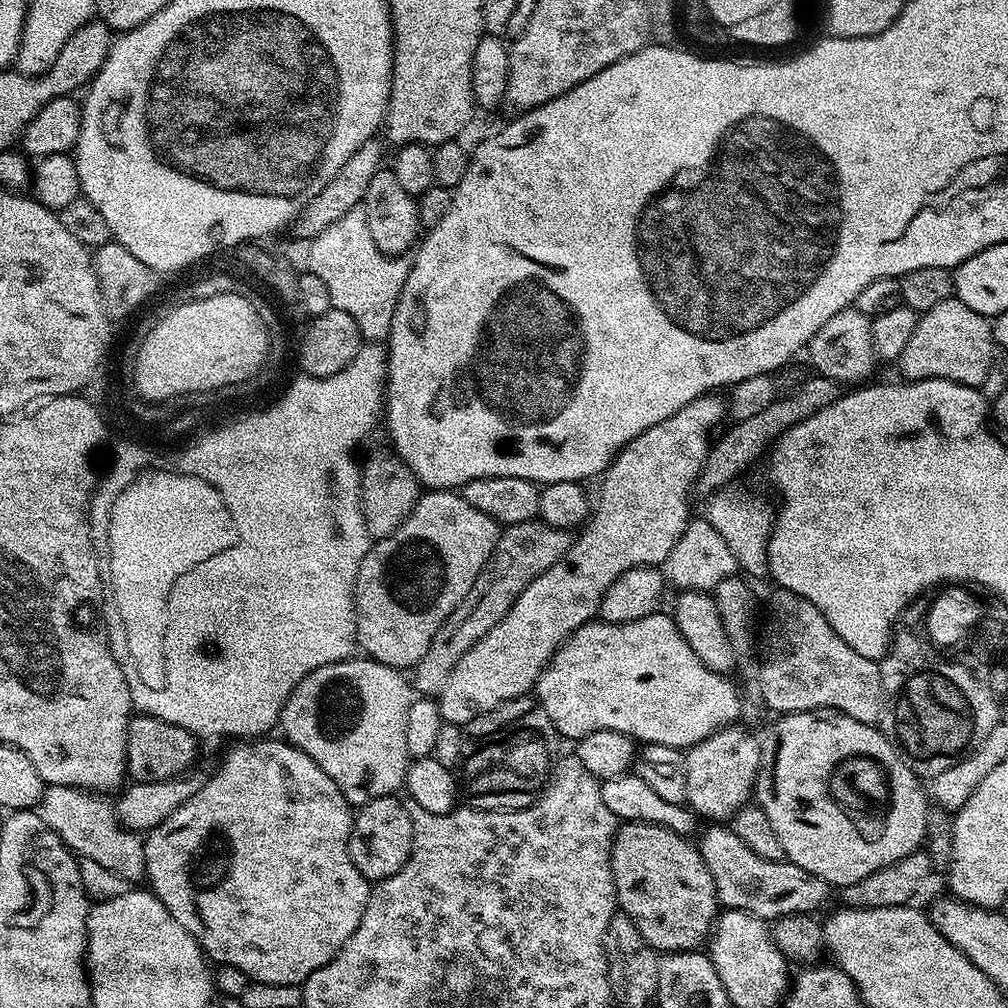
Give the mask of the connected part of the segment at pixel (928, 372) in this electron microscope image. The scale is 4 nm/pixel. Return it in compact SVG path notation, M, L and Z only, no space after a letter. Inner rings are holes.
M953 298L938 302L934 310L926 310L917 319L914 334L906 350L902 350L898 367L905 381L949 380L980 388L986 376L994 369L992 359L998 349L992 337L992 322L976 310L970 309L965 302Z

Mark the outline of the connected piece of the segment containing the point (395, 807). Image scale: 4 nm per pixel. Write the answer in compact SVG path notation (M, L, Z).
M399 795L383 796L359 805L352 817L352 833L348 845L354 866L358 866L358 870L369 882L385 880L398 874L412 853L412 827L404 800Z

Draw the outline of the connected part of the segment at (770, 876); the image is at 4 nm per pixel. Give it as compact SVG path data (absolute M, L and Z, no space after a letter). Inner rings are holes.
M708 826L704 833L699 833L698 847L702 854L702 862L706 862L706 870L710 870L710 878L714 878L716 899L725 909L734 912L745 912L765 922L771 922L790 914L816 914L828 900L830 886L822 878L810 874L810 870L802 870L802 866L794 866L788 859L767 860L758 858L738 834L734 834L728 826Z

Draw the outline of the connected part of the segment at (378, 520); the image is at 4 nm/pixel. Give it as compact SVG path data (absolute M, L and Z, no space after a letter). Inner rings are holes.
M387 443L384 444L369 450L360 470L360 509L364 511L366 530L372 538L394 534L422 495L422 485L410 466L406 466Z

